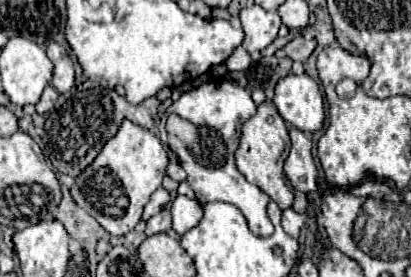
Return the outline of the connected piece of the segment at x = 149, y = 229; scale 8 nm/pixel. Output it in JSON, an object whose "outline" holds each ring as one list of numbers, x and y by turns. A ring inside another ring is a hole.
{"outline":[[164,208,160,214,152,216,146,224,146,236,154,236,160,232,168,232,172,228,172,218,170,218,170,210]]}

